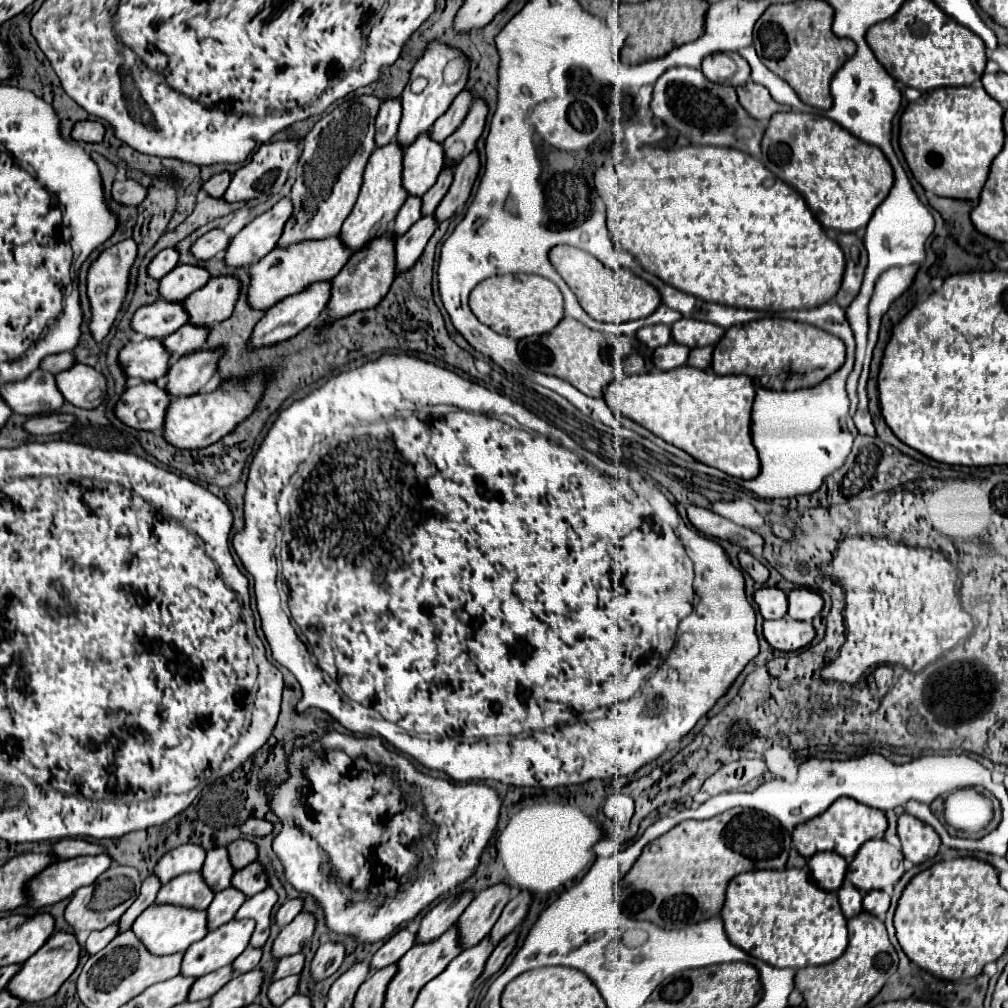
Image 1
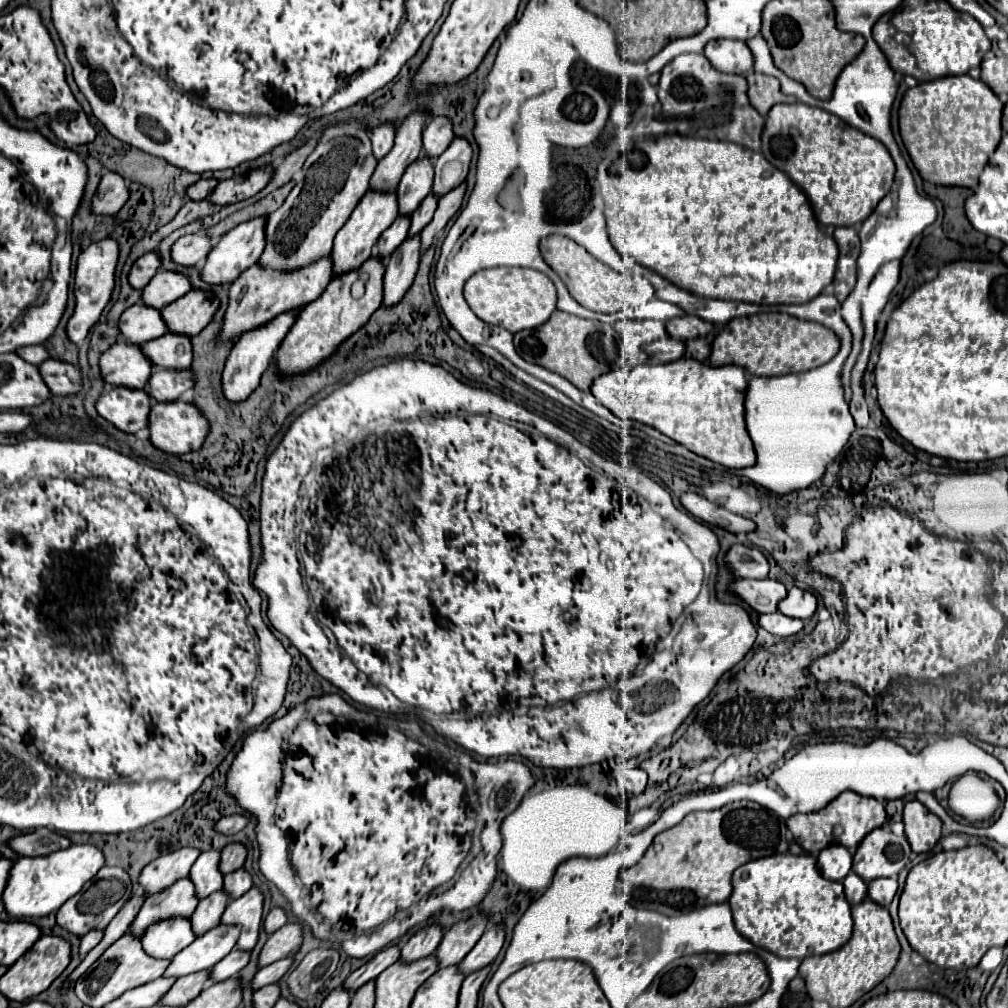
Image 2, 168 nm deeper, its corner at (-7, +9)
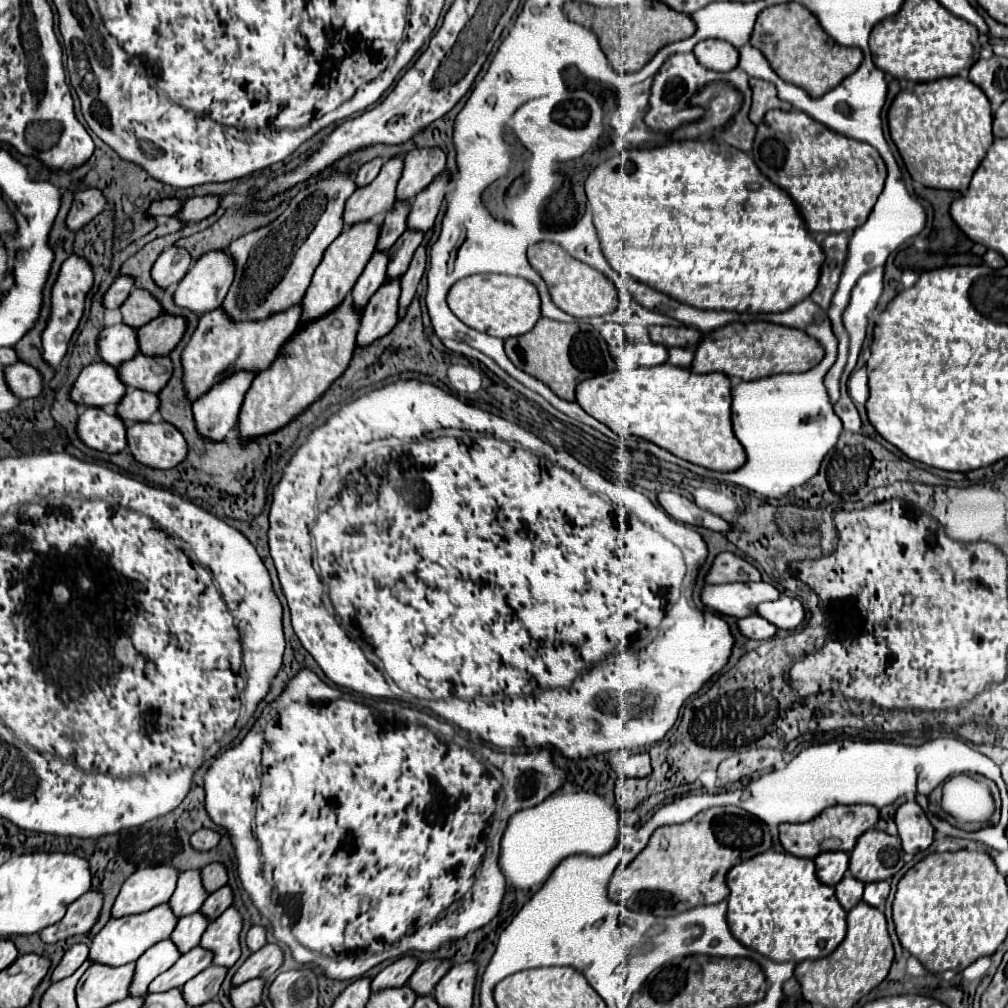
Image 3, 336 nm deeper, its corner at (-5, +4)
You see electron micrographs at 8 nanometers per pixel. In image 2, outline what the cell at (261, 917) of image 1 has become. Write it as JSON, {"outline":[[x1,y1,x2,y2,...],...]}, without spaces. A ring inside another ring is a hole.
{"outline":[[252,887,248,893,228,903,222,923,242,925,242,935,238,939,240,949,250,951,258,943,258,933,262,927,262,913,264,913,264,893,258,887]]}

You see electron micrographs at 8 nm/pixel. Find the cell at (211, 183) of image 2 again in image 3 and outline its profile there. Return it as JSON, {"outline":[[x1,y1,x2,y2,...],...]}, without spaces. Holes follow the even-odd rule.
{"outline":[[176,198,158,200,158,202,152,202,152,204,150,204,148,216,150,216,150,218,158,218,158,216,174,216,174,212,178,212,180,206,182,206,182,202,176,200]]}

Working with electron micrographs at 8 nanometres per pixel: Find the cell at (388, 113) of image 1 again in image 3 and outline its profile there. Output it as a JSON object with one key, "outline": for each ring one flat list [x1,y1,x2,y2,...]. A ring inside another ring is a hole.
{"outline":[[374,158,374,160,370,160,368,164,364,164,364,166,358,170,358,174,356,174,356,180,354,180,354,182,356,182,356,188,368,186,368,184,378,176,382,164,384,164,382,158]]}

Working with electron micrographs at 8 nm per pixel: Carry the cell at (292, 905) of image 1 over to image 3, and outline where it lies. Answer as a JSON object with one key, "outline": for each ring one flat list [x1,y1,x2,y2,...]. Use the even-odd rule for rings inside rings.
{"outline":[[252,926,246,934,246,944,248,944,250,952,260,950,266,944,266,930,262,926]]}

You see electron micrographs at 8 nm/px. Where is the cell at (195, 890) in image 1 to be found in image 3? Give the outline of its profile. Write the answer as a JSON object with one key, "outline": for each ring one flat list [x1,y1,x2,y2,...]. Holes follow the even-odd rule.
{"outline":[[160,904,152,912,146,914,134,914,134,916,124,916,124,918,112,918,108,924,92,938,90,944,90,956,88,960,92,964,104,964,104,966,124,966,128,962,138,960,150,946,158,944,160,940,166,940,170,932,176,928,178,918,172,914,168,904]]}

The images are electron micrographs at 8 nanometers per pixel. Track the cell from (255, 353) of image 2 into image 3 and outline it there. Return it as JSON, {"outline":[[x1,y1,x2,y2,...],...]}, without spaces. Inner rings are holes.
{"outline":[[236,372,192,404,192,416,202,438,214,442,222,442,226,438,238,420,244,394,252,380,254,376,250,376,250,372]]}

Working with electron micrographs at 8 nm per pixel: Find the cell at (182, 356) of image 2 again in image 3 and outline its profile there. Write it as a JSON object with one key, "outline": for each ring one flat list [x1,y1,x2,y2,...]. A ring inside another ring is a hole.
{"outline":[[136,354,132,360,118,368,118,378,128,388,138,388,144,392,160,392,172,374,170,358,150,358]]}

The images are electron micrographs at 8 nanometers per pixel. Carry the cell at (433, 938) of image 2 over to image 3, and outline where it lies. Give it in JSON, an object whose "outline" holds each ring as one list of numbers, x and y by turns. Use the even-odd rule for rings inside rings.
{"outline":[[400,958,394,964,386,966,370,984,372,992,380,992,380,990,388,990,388,988,402,988,408,978,412,976,414,968,416,968,416,958]]}

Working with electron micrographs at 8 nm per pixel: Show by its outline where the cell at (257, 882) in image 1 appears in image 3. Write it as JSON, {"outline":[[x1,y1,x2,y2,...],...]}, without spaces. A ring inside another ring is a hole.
{"outline":[[224,886,224,888,212,892,212,894,206,898,206,902,202,904,200,912,202,912,208,920,216,920,226,908,230,908,230,904,232,904,232,890,230,890,228,886]]}

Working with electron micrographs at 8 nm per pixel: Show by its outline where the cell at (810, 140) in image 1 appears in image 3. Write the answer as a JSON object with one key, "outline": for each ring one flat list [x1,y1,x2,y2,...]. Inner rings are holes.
{"outline":[[770,110,758,124,752,158,762,174,790,194,810,232,852,232,866,222,886,180,880,154,866,142,832,132,808,114]]}

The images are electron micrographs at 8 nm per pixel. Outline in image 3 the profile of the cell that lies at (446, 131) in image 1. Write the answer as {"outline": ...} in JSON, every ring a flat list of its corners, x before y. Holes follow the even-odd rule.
{"outline":[[416,148,404,156,402,176,396,186,396,200,410,202,418,192,434,182,446,166,446,154,440,148]]}

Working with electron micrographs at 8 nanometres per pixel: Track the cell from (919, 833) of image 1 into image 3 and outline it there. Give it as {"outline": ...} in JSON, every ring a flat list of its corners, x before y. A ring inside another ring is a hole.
{"outline":[[914,800,904,802,896,810,894,820,896,820,896,826,898,826,902,848,906,852,916,854,916,852,926,850,932,844,932,840,934,840,934,828,928,822,928,818,922,812,922,808]]}

